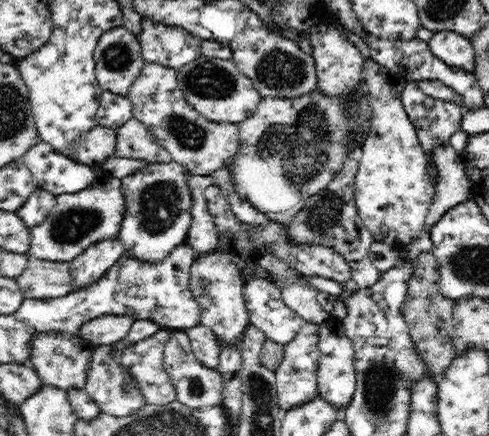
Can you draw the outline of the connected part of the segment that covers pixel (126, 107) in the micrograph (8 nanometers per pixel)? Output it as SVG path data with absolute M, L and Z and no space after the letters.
M103 91L96 112L98 126L116 129L133 117L133 105L128 97Z

